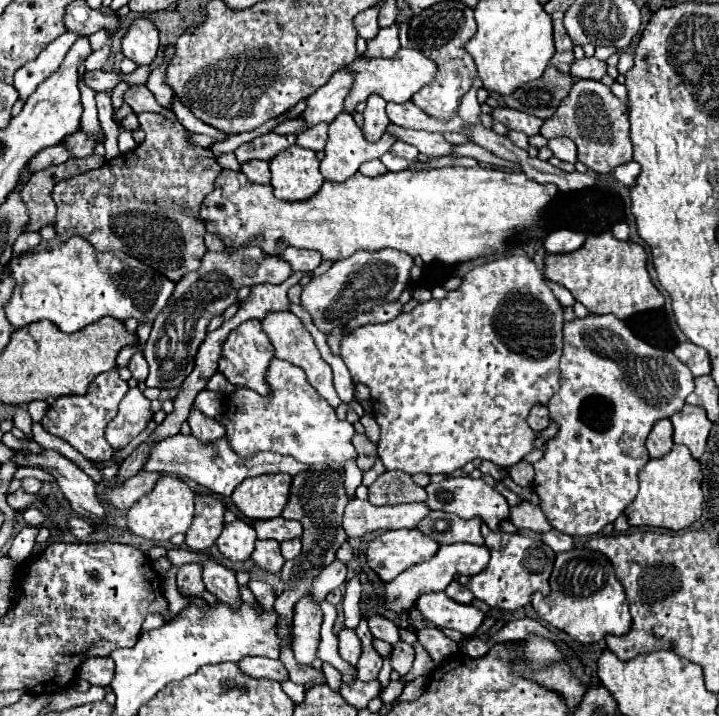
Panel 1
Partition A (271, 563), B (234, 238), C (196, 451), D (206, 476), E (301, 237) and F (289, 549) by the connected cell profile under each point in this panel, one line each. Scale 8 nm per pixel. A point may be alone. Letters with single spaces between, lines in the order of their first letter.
A
B E
C D
F

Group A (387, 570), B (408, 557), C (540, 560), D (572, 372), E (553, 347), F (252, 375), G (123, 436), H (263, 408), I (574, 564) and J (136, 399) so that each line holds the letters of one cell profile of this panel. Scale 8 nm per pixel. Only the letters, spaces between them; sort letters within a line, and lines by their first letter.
A B
C
D
E
F
G J
H
I

